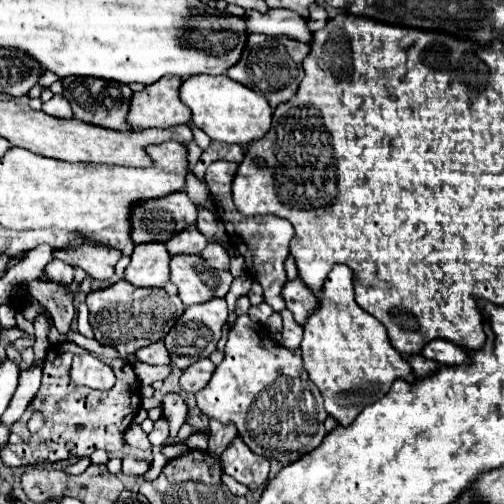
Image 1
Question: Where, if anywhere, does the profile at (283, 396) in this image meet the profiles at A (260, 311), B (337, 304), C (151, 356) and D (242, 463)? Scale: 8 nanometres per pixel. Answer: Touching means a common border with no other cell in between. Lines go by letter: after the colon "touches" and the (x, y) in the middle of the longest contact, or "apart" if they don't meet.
A: touches (254, 320)
B: touches (313, 382)
C: apart
D: touches (251, 449)

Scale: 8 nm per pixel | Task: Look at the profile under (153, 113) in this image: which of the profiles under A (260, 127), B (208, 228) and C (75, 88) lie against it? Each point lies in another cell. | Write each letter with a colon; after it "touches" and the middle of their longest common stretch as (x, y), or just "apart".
A: touches (183, 101)
B: apart
C: touches (127, 113)

